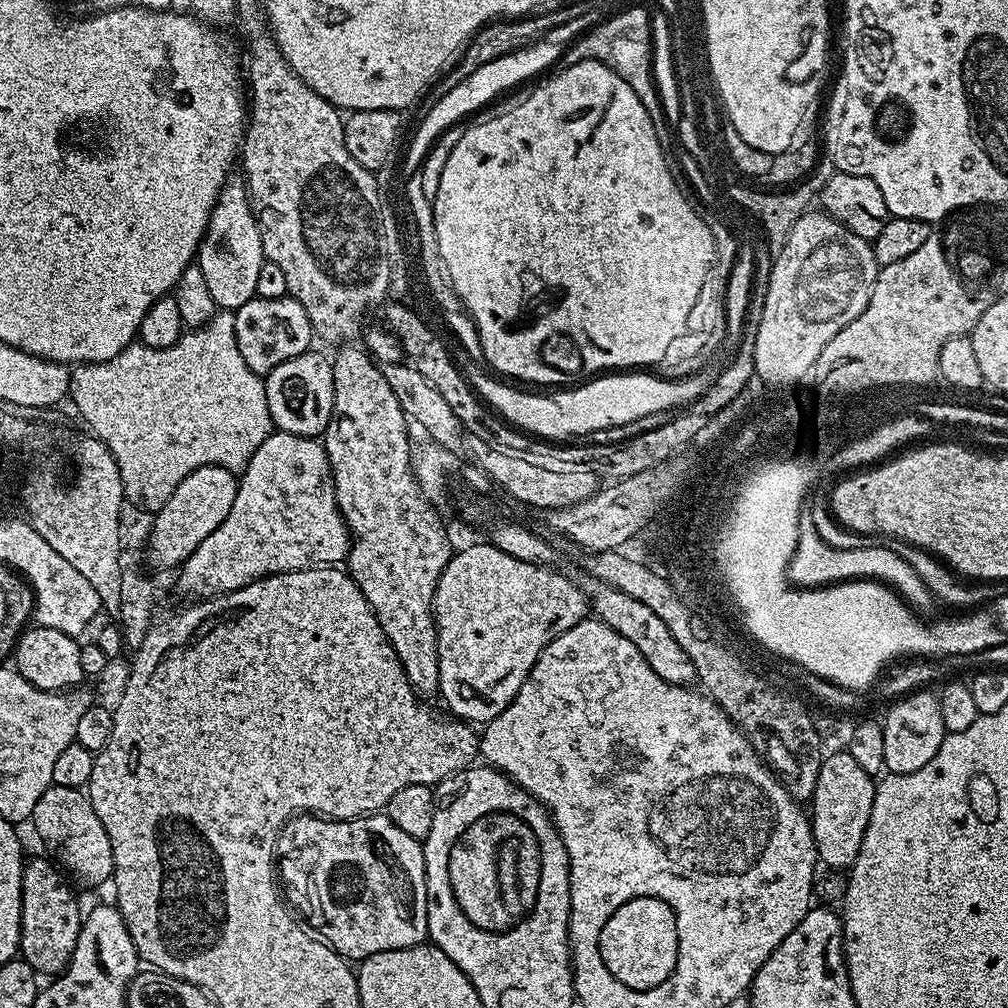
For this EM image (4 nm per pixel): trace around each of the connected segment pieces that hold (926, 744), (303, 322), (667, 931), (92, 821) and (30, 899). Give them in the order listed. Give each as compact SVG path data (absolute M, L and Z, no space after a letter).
M915 690L901 696L891 705L893 708L882 716L886 749L884 766L891 775L914 774L914 770L922 770L922 766L938 754L938 746L942 746L944 741L946 733L939 695L935 691L924 691L928 690Z
M290 295L282 298L256 296L235 309L235 314L238 348L242 350L246 364L261 378L267 376L270 370L274 370L274 366L309 351L311 344L308 343L314 340L310 318L306 316L306 310L302 310L302 302L298 302Z
M639 896L623 903L607 919L598 938L599 956L607 972L630 989L645 992L666 981L678 960L677 919L668 903Z
M57 784L48 787L34 806L30 824L66 872L72 872L88 884L100 884L113 877L115 864L110 836L83 789Z
M29 859L22 874L22 918L19 955L38 974L59 974L68 966L78 942L82 908L63 880L61 869L51 859Z

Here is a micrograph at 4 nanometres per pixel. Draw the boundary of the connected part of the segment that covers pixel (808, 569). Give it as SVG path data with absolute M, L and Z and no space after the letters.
M801 519L796 553L792 556L792 563L787 569L787 575L793 585L807 586L814 590L819 590L821 586L824 590L836 590L852 582L850 578L862 578L866 584L890 592L916 624L930 628L930 610L942 610L944 604L942 596L936 594L936 590L926 582L926 578L918 570L910 568L908 560L900 552L892 550L892 546L888 546L886 542L878 540L856 544L850 550L844 548L830 550L826 546L826 538L816 534L816 530L818 528L814 524L810 526Z

